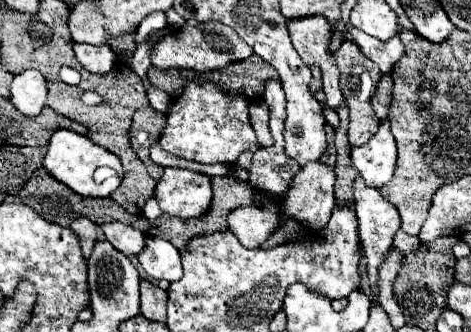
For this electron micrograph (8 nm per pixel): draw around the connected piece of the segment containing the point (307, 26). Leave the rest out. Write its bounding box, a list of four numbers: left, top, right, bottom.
[289,17,343,109]

